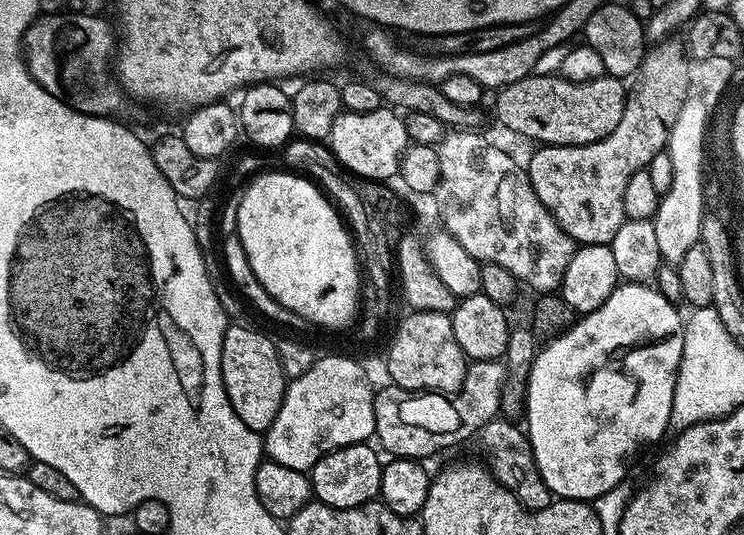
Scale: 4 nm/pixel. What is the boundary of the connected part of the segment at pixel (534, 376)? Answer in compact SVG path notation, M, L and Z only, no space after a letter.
M621 283L598 306L598 310L585 312L567 330L559 333L555 338L549 339L544 349L542 347L535 353L535 360L527 369L527 395L526 395L526 431L528 441L534 450L534 462L542 474L542 482L552 492L553 497L562 500L582 500L585 502L595 502L599 496L605 496L610 490L621 487L625 483L624 471L627 470L627 460L635 454L639 448L644 448L647 444L652 444L655 440L660 440L664 436L664 431L669 431L672 423L672 407L674 406L674 386L676 385L676 375L682 362L682 350L684 349L684 326L685 317L680 317L680 312L659 292L652 288L651 283L629 284Z

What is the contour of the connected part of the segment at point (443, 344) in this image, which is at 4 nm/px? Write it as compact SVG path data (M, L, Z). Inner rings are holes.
M446 312L407 313L409 316L396 328L396 341L386 353L388 379L397 388L417 394L422 392L439 392L456 394L465 387L468 378L469 359L462 346L454 338L452 318Z

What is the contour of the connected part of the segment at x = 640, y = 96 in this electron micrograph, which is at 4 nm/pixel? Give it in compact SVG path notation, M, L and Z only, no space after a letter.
M665 38L653 43L645 51L644 61L634 73L636 85L631 85L627 93L622 122L614 126L614 130L606 138L593 144L579 144L578 146L562 146L550 144L537 147L536 153L526 160L526 171L530 182L534 186L534 194L550 210L550 214L562 226L570 239L577 245L606 244L611 245L614 234L618 234L618 226L622 226L626 219L624 215L624 195L626 182L635 172L643 172L651 160L668 147L672 127L677 127L680 112L685 111L687 98L687 68L688 59L685 45L679 44L676 38Z

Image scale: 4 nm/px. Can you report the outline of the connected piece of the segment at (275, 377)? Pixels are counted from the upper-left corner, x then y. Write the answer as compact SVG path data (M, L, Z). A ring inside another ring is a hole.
M229 323L222 338L222 358L220 359L222 382L234 406L234 414L246 422L250 430L261 434L278 418L282 398L286 387L286 377L278 360L276 340L256 328L247 328L244 324Z

